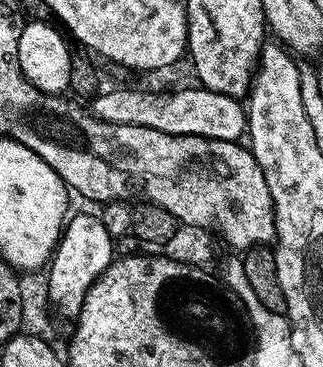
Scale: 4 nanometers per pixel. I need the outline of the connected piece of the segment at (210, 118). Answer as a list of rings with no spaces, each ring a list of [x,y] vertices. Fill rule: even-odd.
[[[200,86],[192,87],[171,94],[155,94],[133,88],[117,88],[105,93],[102,91],[90,101],[89,112],[97,120],[115,125],[133,124],[175,136],[195,135],[209,140],[238,141],[248,127],[248,115],[244,105],[236,97],[209,91]]]

